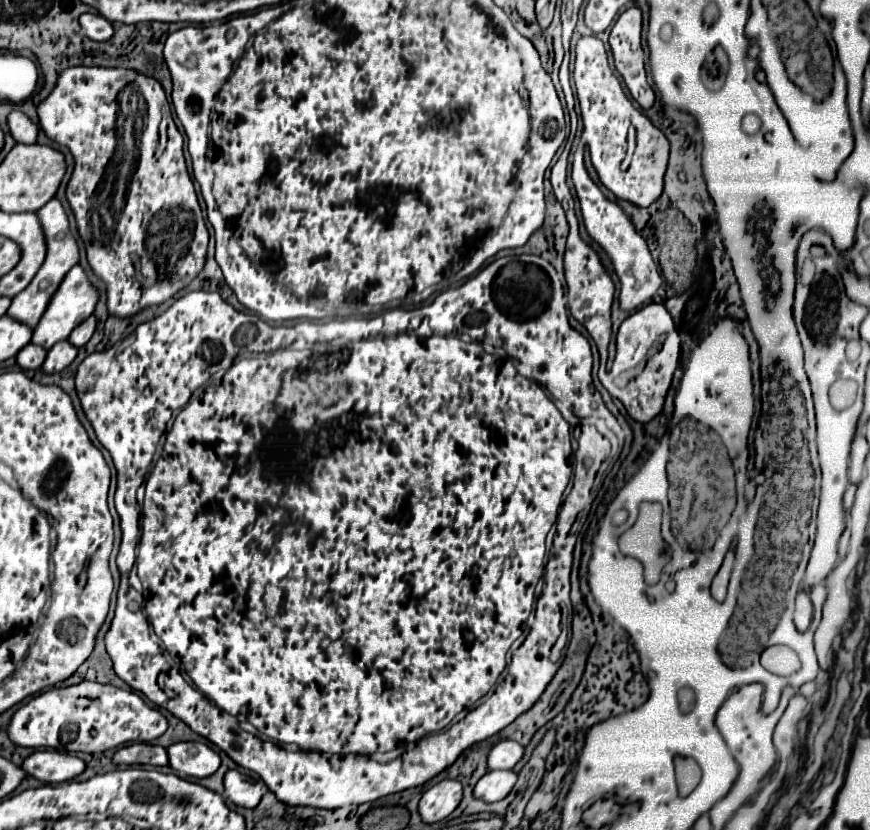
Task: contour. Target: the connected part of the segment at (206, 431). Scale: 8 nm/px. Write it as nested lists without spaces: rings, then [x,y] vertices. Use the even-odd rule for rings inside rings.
[[[518,255],[518,257],[502,257],[502,259],[496,259],[496,261],[492,261],[492,263],[490,263],[490,265],[488,265],[488,267],[484,267],[484,269],[482,269],[482,271],[480,271],[480,273],[478,273],[478,275],[474,275],[474,277],[470,277],[470,279],[468,279],[468,281],[466,281],[466,283],[464,283],[464,285],[462,285],[462,287],[456,287],[456,289],[448,289],[448,291],[442,291],[442,293],[440,293],[440,295],[438,295],[438,297],[436,297],[436,299],[434,299],[434,303],[432,303],[432,305],[423,305],[423,306],[421,306],[421,307],[419,307],[419,308],[415,308],[415,309],[413,309],[413,310],[405,310],[405,309],[401,309],[401,308],[396,308],[396,299],[394,299],[394,301],[388,301],[388,303],[384,303],[384,305],[376,305],[376,307],[374,307],[374,313],[370,313],[370,315],[356,315],[356,317],[324,317],[324,319],[288,319],[288,321],[269,321],[269,325],[270,325],[270,326],[271,326],[271,327],[268,327],[268,325],[266,325],[266,323],[264,323],[264,321],[262,321],[262,319],[258,319],[258,317],[256,317],[256,315],[246,315],[246,313],[240,313],[240,311],[236,311],[236,309],[234,309],[234,307],[230,307],[230,305],[228,305],[228,303],[226,303],[226,301],[224,301],[224,299],[222,299],[222,297],[220,297],[220,295],[218,295],[218,293],[206,293],[206,291],[194,291],[194,293],[188,293],[188,295],[184,295],[184,297],[180,297],[180,299],[178,299],[178,301],[174,301],[174,305],[172,305],[172,307],[170,307],[170,309],[168,309],[168,311],[166,311],[166,313],[162,313],[162,315],[160,315],[160,317],[156,317],[156,319],[152,319],[152,321],[146,321],[146,323],[142,323],[142,325],[138,325],[138,327],[136,327],[136,331],[134,331],[134,335],[132,335],[132,343],[130,343],[130,345],[128,345],[128,347],[126,347],[126,349],[124,349],[124,351],[122,351],[122,353],[120,353],[120,355],[116,355],[116,357],[114,357],[114,359],[106,359],[106,357],[104,357],[104,355],[96,355],[96,357],[86,357],[86,359],[84,359],[84,361],[82,361],[82,363],[80,363],[80,367],[78,367],[78,371],[76,371],[76,391],[78,391],[78,397],[80,397],[80,403],[82,403],[82,409],[84,409],[84,413],[86,413],[86,417],[88,417],[88,421],[90,421],[90,423],[92,423],[92,427],[94,427],[94,431],[96,431],[96,437],[98,437],[98,441],[100,441],[100,443],[102,443],[102,445],[104,445],[104,447],[106,447],[106,449],[108,449],[108,451],[110,451],[110,455],[112,455],[112,460],[113,460],[113,463],[114,463],[114,467],[116,467],[116,471],[117,471],[117,481],[118,481],[118,485],[116,485],[116,492],[115,492],[115,495],[114,495],[114,501],[115,501],[115,507],[116,507],[116,511],[117,511],[117,512],[118,512],[118,515],[119,515],[119,516],[120,516],[120,527],[122,527],[122,545],[120,545],[120,553],[118,553],[118,569],[120,569],[120,573],[122,573],[122,581],[120,581],[120,589],[118,589],[118,605],[116,605],[116,615],[114,615],[114,619],[112,619],[112,623],[110,623],[110,629],[108,629],[108,633],[106,633],[106,637],[104,637],[104,643],[106,643],[106,651],[108,651],[108,655],[110,655],[110,659],[112,659],[112,663],[114,663],[114,671],[116,671],[116,675],[118,675],[118,677],[120,677],[120,679],[124,679],[124,681],[126,681],[126,683],[128,683],[128,685],[130,685],[130,687],[132,687],[132,689],[136,689],[136,691],[142,691],[142,693],[144,693],[144,695],[146,695],[146,697],[148,697],[148,699],[150,699],[150,701],[152,701],[152,703],[156,703],[156,705],[158,705],[158,707],[166,707],[166,709],[168,709],[168,711],[170,711],[170,713],[172,713],[172,715],[176,715],[176,717],[178,717],[178,719],[182,719],[182,721],[184,721],[184,723],[186,723],[186,725],[188,725],[188,727],[190,727],[190,729],[192,729],[192,731],[194,731],[194,733],[198,733],[198,735],[202,735],[202,737],[206,737],[206,739],[208,739],[208,741],[212,741],[212,743],[214,743],[214,745],[218,745],[218,747],[220,747],[220,749],[222,749],[222,751],[226,751],[226,753],[228,753],[228,757],[230,757],[230,759],[232,759],[232,761],[236,761],[236,763],[238,763],[238,765],[240,765],[240,767],[246,767],[246,769],[250,769],[250,771],[254,771],[254,773],[258,773],[258,775],[260,775],[260,777],[262,777],[262,781],[264,781],[264,783],[266,783],[266,785],[268,785],[268,789],[270,789],[270,791],[272,791],[272,793],[274,793],[274,795],[276,795],[276,797],[278,797],[278,799],[280,799],[280,801],[282,801],[282,803],[288,803],[288,805],[310,805],[310,807],[320,807],[320,809],[336,809],[336,807],[346,807],[346,805],[354,805],[354,801],[364,801],[364,803],[372,803],[372,801],[376,801],[376,799],[380,799],[380,797],[386,797],[386,795],[392,795],[392,793],[398,793],[398,791],[404,791],[404,789],[410,789],[410,787],[418,787],[418,785],[424,785],[424,783],[426,783],[426,781],[430,781],[430,779],[432,779],[432,777],[436,777],[436,775],[438,775],[438,773],[440,773],[440,771],[442,771],[442,769],[446,769],[446,767],[448,767],[448,765],[452,765],[452,761],[456,761],[456,759],[458,759],[458,755],[460,755],[460,753],[462,753],[462,751],[464,751],[464,749],[468,749],[468,747],[470,747],[470,745],[474,745],[474,743],[476,743],[476,741],[480,741],[480,739],[486,739],[486,737],[491,737],[491,736],[492,736],[492,735],[495,735],[495,734],[496,734],[496,733],[498,733],[498,732],[500,732],[500,731],[502,731],[502,729],[504,729],[504,727],[506,727],[506,725],[510,725],[510,723],[512,723],[512,721],[514,721],[514,719],[516,719],[516,717],[518,717],[518,715],[520,715],[520,713],[524,713],[524,711],[526,711],[526,709],[530,709],[530,705],[532,705],[532,703],[536,703],[536,699],[538,699],[538,697],[540,697],[540,695],[542,695],[542,691],[544,691],[544,689],[546,689],[546,685],[548,685],[548,683],[550,683],[550,679],[552,679],[552,677],[554,677],[554,673],[556,673],[556,669],[558,669],[558,665],[556,665],[556,663],[552,663],[552,661],[550,661],[550,659],[548,659],[548,655],[550,655],[550,651],[551,651],[551,649],[552,649],[552,647],[553,647],[553,645],[554,645],[554,643],[555,643],[555,642],[556,642],[556,640],[557,640],[557,638],[558,638],[558,636],[559,636],[559,635],[560,635],[560,633],[561,633],[561,609],[560,609],[560,606],[559,606],[559,605],[558,605],[558,603],[560,603],[560,602],[563,602],[563,600],[564,600],[564,602],[565,602],[565,600],[566,600],[566,601],[567,601],[567,600],[570,600],[570,590],[571,590],[571,583],[570,583],[570,574],[571,574],[571,569],[572,569],[572,561],[573,561],[573,550],[574,550],[574,547],[575,547],[575,544],[576,544],[576,541],[577,541],[577,535],[571,535],[571,536],[570,536],[570,535],[569,535],[569,534],[568,534],[568,532],[567,532],[567,533],[566,533],[566,530],[567,530],[567,531],[568,531],[568,530],[570,530],[570,529],[571,529],[571,527],[572,527],[572,524],[573,524],[573,523],[574,523],[574,522],[575,522],[575,520],[576,520],[576,517],[577,517],[577,516],[578,516],[578,514],[579,514],[579,513],[580,513],[580,512],[581,512],[581,511],[588,511],[588,509],[589,509],[589,508],[590,508],[590,505],[591,505],[591,503],[592,503],[592,501],[593,501],[593,499],[594,499],[594,481],[596,481],[596,475],[598,475],[598,469],[600,469],[600,463],[602,463],[602,461],[604,461],[604,459],[606,459],[606,455],[610,455],[610,449],[612,449],[612,443],[610,443],[610,435],[612,435],[612,433],[616,433],[616,437],[622,437],[622,429],[620,429],[620,425],[618,425],[618,421],[616,421],[616,417],[614,417],[614,415],[612,415],[612,413],[610,413],[610,411],[608,411],[608,409],[606,409],[606,405],[604,405],[604,401],[602,401],[602,397],[600,397],[600,395],[596,395],[596,391],[594,391],[594,389],[592,389],[592,351],[590,351],[590,343],[588,343],[588,339],[586,339],[586,337],[584,337],[584,335],[580,335],[580,333],[578,333],[578,331],[576,331],[576,329],[574,329],[574,327],[570,327],[570,323],[568,323],[568,313],[566,313],[566,297],[564,297],[564,287],[562,287],[562,281],[560,281],[560,279],[558,279],[558,273],[556,273],[556,269],[554,269],[554,265],[552,265],[552,263],[548,263],[548,261],[546,261],[546,259],[542,259],[542,257],[538,257],[538,255]],[[510,263],[518,263],[518,265],[522,265],[522,267],[526,267],[526,269],[536,269],[536,267],[538,267],[538,269],[542,269],[542,271],[544,271],[544,273],[546,273],[546,275],[548,275],[548,281],[544,281],[544,279],[512,279],[512,275],[510,275],[510,277],[508,277],[508,275],[506,275],[506,277],[504,277],[504,279],[508,279],[508,281],[502,281],[502,279],[500,279],[500,273],[502,273],[502,269],[506,269],[506,267],[508,267],[508,265],[510,265]],[[424,317],[428,317],[428,321],[430,321],[430,329],[432,329],[432,335],[430,335],[430,337],[426,337],[426,339],[422,339],[422,337],[418,337],[418,335],[414,335],[414,333],[410,333],[410,330],[412,330],[412,331],[414,331],[414,330],[416,330],[416,329],[418,329],[418,327],[420,327],[420,323],[422,323],[422,319],[424,319]],[[462,335],[468,335],[468,337],[470,337],[470,339],[472,339],[472,341],[470,341],[470,339],[468,339],[468,341],[464,341],[464,339],[462,339]],[[482,343],[492,343],[492,347],[496,347],[496,349],[502,349],[502,351],[504,351],[504,353],[506,353],[506,355],[508,355],[508,357],[510,357],[510,359],[512,359],[512,361],[508,361],[508,357],[496,357],[496,355],[494,355],[494,353],[488,353],[488,351],[486,351],[486,349],[484,349],[484,345],[482,345]],[[308,349],[310,349],[310,353],[312,353],[312,359],[314,359],[314,357],[316,357],[316,359],[318,359],[318,363],[314,363],[314,365],[316,365],[316,367],[314,367],[314,369],[312,369],[312,371],[314,371],[314,373],[312,373],[312,375],[310,375],[310,373],[304,373],[304,353],[306,353],[306,351],[308,351]],[[514,361],[520,361],[520,363],[524,363],[524,365],[530,365],[530,367],[532,367],[532,379],[534,379],[534,381],[532,381],[532,379],[526,379],[526,377],[522,377],[522,375],[520,375],[520,373],[518,373],[518,371],[516,371],[516,367],[514,367]],[[183,407],[186,407],[186,409],[182,409],[182,411],[180,411],[180,415],[176,415],[176,419],[174,419],[174,427],[172,427],[172,429],[170,429],[170,433],[168,433],[168,435],[167,435],[167,430],[166,430],[166,423],[168,423],[168,421],[170,421],[170,417],[172,417],[172,415],[174,415],[174,411],[176,411],[176,409],[181,409],[181,408],[183,408]],[[556,407],[558,407],[558,409],[560,409],[560,411],[570,411],[570,413],[574,413],[574,415],[576,415],[576,419],[578,419],[578,423],[576,423],[576,425],[574,425],[574,439],[576,439],[576,441],[578,441],[578,451],[576,451],[576,469],[574,469],[574,487],[572,487],[572,489],[571,489],[571,491],[570,491],[570,493],[569,493],[569,494],[568,494],[568,497],[566,497],[566,499],[564,499],[564,503],[562,503],[562,493],[564,493],[564,491],[565,491],[565,489],[566,489],[566,487],[567,487],[567,485],[568,485],[568,481],[570,481],[570,478],[571,478],[571,475],[572,475],[572,471],[573,471],[573,456],[574,456],[574,454],[573,454],[573,449],[572,449],[572,445],[571,445],[571,431],[570,431],[570,425],[568,425],[568,421],[566,421],[566,419],[564,419],[564,417],[562,417],[562,415],[560,415],[560,411],[558,411],[558,409],[556,409]],[[165,437],[166,437],[166,441],[164,441],[164,447],[162,447],[162,449],[164,449],[164,451],[162,451],[162,455],[160,455],[160,459],[158,459],[158,461],[156,461],[156,463],[154,463],[154,467],[152,467],[152,471],[150,471],[150,477],[148,477],[148,481],[146,481],[146,497],[144,497],[144,533],[142,533],[142,539],[140,539],[140,545],[138,545],[138,527],[140,527],[140,521],[138,521],[138,519],[140,519],[140,509],[134,509],[134,507],[135,507],[135,506],[134,506],[134,505],[137,505],[137,504],[138,504],[138,503],[137,503],[137,497],[136,497],[136,492],[137,492],[137,489],[138,489],[138,487],[140,487],[140,483],[142,483],[142,481],[144,481],[144,477],[146,477],[146,473],[148,473],[148,469],[150,469],[150,463],[152,463],[152,459],[154,459],[154,453],[156,453],[156,447],[158,447],[158,443],[160,443],[160,442],[161,442],[161,441],[162,441],[162,439],[164,439],[164,438],[165,438]],[[554,521],[556,521],[556,524],[557,524],[557,525],[556,525],[556,530],[559,530],[559,531],[557,531],[557,532],[556,532],[556,533],[558,533],[558,534],[559,534],[559,536],[556,536],[556,537],[554,537],[554,541],[553,541],[553,545],[552,545],[552,547],[551,547],[551,549],[550,549],[550,551],[549,551],[549,554],[548,554],[548,557],[547,557],[547,562],[546,562],[546,565],[545,565],[545,567],[544,567],[544,539],[546,539],[546,533],[548,533],[548,531],[550,531],[550,527],[552,527],[552,525],[554,525]],[[134,561],[136,561],[136,567],[138,567],[138,577],[140,577],[140,581],[142,581],[142,587],[144,587],[144,601],[146,601],[146,605],[144,605],[144,607],[146,607],[146,613],[148,613],[148,619],[150,619],[150,621],[152,621],[152,627],[154,627],[154,631],[156,631],[156,635],[158,635],[158,637],[160,637],[160,639],[162,639],[162,643],[164,643],[164,647],[166,647],[166,651],[168,651],[168,653],[170,653],[170,655],[172,655],[172,659],[174,659],[174,661],[176,661],[176,665],[178,665],[178,669],[180,669],[180,673],[182,673],[182,675],[186,675],[186,677],[188,677],[188,679],[190,679],[190,681],[192,681],[192,685],[194,685],[194,687],[196,687],[196,689],[194,689],[194,687],[190,687],[190,683],[188,683],[188,681],[186,681],[186,679],[184,679],[184,677],[182,677],[182,675],[180,675],[180,673],[178,673],[178,671],[170,671],[170,669],[168,669],[168,663],[166,663],[166,661],[164,661],[164,655],[162,655],[162,649],[160,649],[160,645],[158,645],[158,643],[154,643],[154,641],[152,641],[152,639],[150,639],[150,633],[148,633],[148,627],[150,627],[150,625],[148,625],[148,619],[146,619],[146,615],[144,615],[144,613],[142,613],[142,609],[140,609],[140,595],[138,595],[138,591],[136,591],[136,589],[132,589],[132,587],[130,587],[130,583],[128,583],[128,571],[130,571],[130,567],[132,567],[132,565],[134,565]],[[542,567],[544,567],[544,570],[543,570],[543,577],[544,577],[544,586],[543,586],[543,591],[542,591],[542,593],[541,593],[541,595],[540,595],[540,597],[539,597],[539,599],[538,599],[538,600],[537,600],[537,603],[536,603],[536,609],[535,609],[535,615],[534,615],[534,623],[533,623],[533,625],[532,625],[532,626],[531,626],[531,627],[530,627],[530,631],[529,631],[529,633],[528,633],[528,635],[527,635],[527,636],[526,636],[526,638],[525,638],[525,640],[524,640],[524,642],[523,642],[523,643],[522,643],[522,645],[521,645],[521,646],[520,646],[520,647],[519,647],[519,648],[518,648],[518,649],[517,649],[517,650],[515,650],[515,651],[514,651],[514,652],[513,652],[513,655],[512,655],[512,659],[511,659],[511,663],[510,663],[510,671],[508,671],[508,675],[506,675],[506,677],[504,677],[504,681],[502,681],[502,683],[500,683],[500,685],[498,685],[498,687],[496,687],[496,691],[494,691],[494,693],[492,693],[492,695],[490,695],[490,697],[488,697],[488,699],[486,699],[486,701],[484,701],[484,703],[482,703],[482,705],[478,705],[478,707],[476,707],[476,709],[472,709],[472,711],[468,711],[468,713],[466,713],[466,717],[464,717],[464,719],[462,719],[462,721],[458,721],[458,723],[456,723],[456,725],[450,725],[450,721],[452,721],[452,719],[454,719],[454,717],[456,717],[456,715],[458,715],[458,713],[460,713],[460,711],[462,711],[462,709],[470,709],[470,707],[472,707],[472,705],[474,705],[474,703],[476,703],[476,701],[478,701],[478,699],[482,699],[482,697],[484,697],[484,695],[486,695],[486,693],[488,693],[488,691],[490,691],[490,689],[492,689],[492,685],[494,685],[494,683],[496,683],[496,679],[498,679],[498,675],[500,675],[500,673],[502,673],[502,669],[504,669],[504,667],[506,667],[506,651],[508,651],[508,649],[510,649],[510,645],[512,645],[512,641],[514,641],[514,639],[516,639],[516,637],[520,637],[520,635],[522,635],[522,631],[524,631],[524,625],[526,625],[526,619],[528,619],[528,615],[530,615],[530,611],[532,611],[532,605],[534,605],[534,587],[536,587],[536,583],[538,583],[538,579],[540,579],[540,575],[542,575]],[[160,673],[168,673],[168,675],[170,675],[170,677],[168,677],[168,681],[166,681],[166,685],[164,685],[164,689],[162,689],[162,687],[160,687],[160,685],[158,685],[158,675],[160,675]],[[230,713],[232,713],[232,715],[233,715],[233,716],[236,716],[236,717],[237,717],[237,718],[238,718],[238,719],[239,719],[239,720],[240,720],[240,718],[242,718],[242,721],[250,721],[250,723],[252,723],[252,725],[254,725],[254,726],[255,726],[255,727],[256,727],[256,728],[257,728],[257,729],[258,729],[258,730],[259,730],[259,731],[260,731],[260,733],[264,733],[264,735],[266,735],[266,737],[270,737],[270,739],[272,739],[272,741],[264,741],[264,739],[260,739],[260,737],[258,737],[258,735],[254,735],[254,733],[248,733],[248,731],[244,731],[244,729],[242,729],[242,727],[240,727],[240,723],[238,723],[238,721],[236,721],[236,717],[232,717],[232,715],[230,715]],[[276,741],[280,741],[280,743],[296,743],[296,745],[298,745],[298,747],[300,747],[300,749],[298,749],[298,751],[286,751],[286,749],[284,749],[284,747],[282,747],[282,745],[278,745],[278,743],[276,743]],[[398,747],[402,747],[402,751],[400,751],[400,753],[398,753],[398,757],[394,757],[394,759],[390,759],[390,761],[386,761],[386,763],[382,763],[382,761],[376,761],[376,759],[372,759],[372,753],[386,753],[386,751],[392,751],[392,749],[398,749]]]

